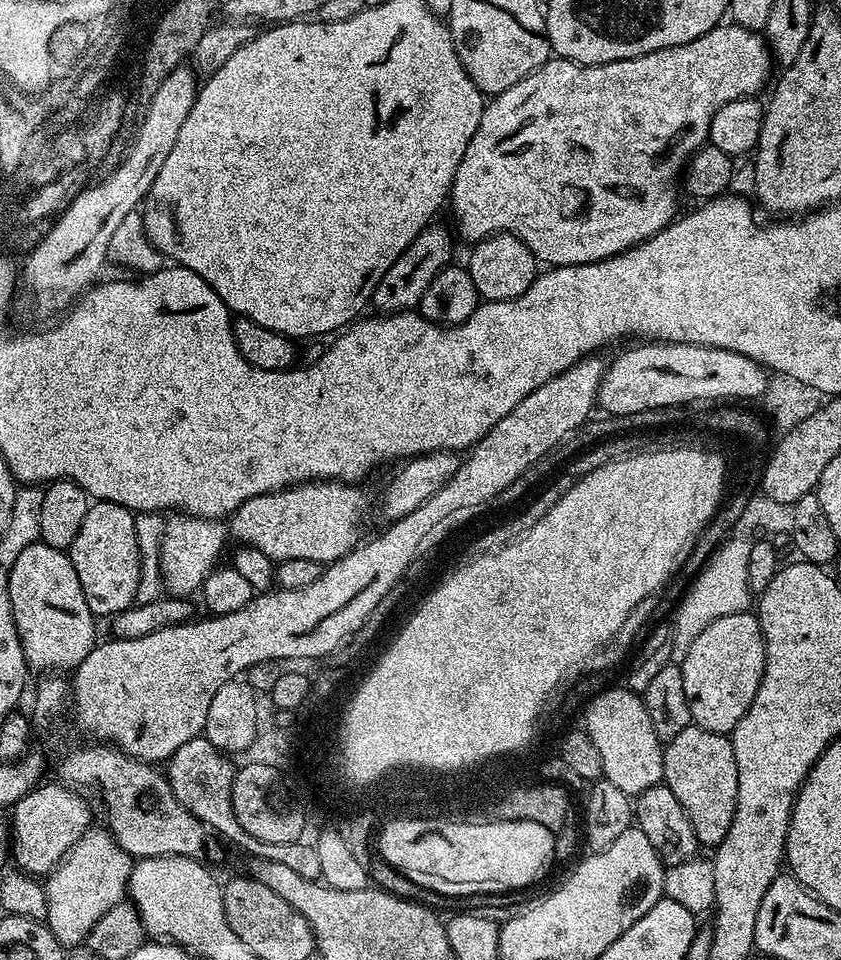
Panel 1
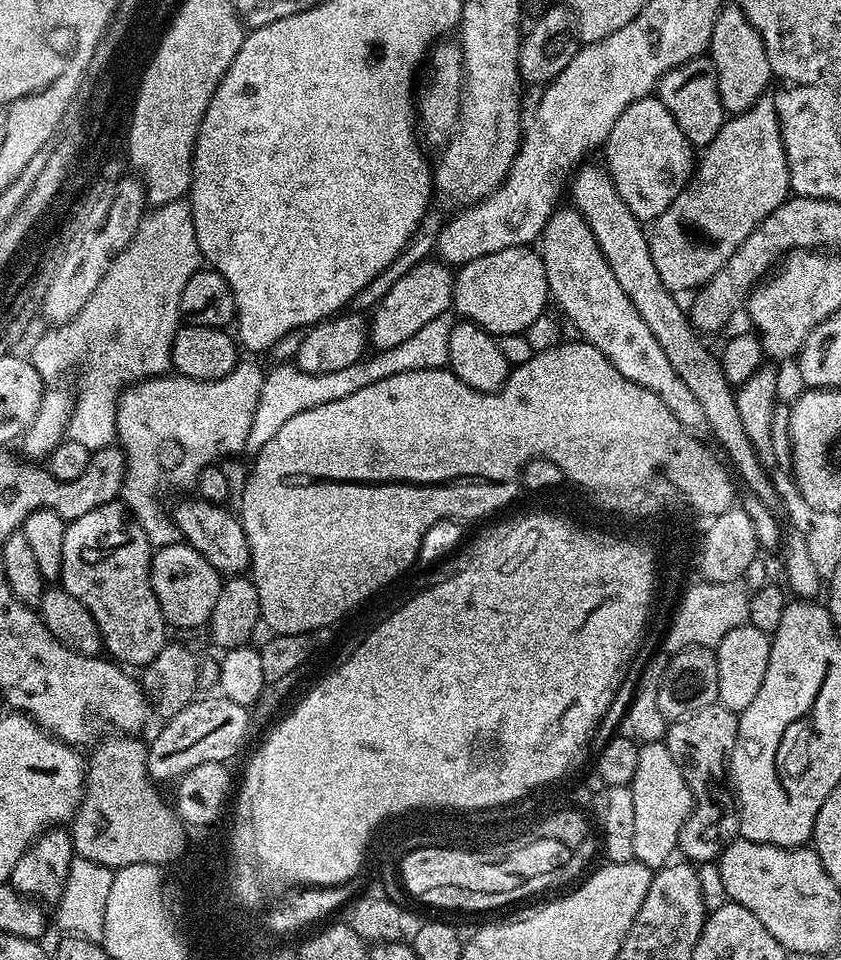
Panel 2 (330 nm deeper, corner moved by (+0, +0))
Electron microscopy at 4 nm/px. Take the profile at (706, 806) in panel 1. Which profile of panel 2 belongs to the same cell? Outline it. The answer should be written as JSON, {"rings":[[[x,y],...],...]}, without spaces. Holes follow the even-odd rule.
{"rings":[[[719,702],[706,706],[706,710],[698,710],[698,714],[690,714],[681,720],[673,720],[668,725],[666,743],[670,750],[670,758],[678,762],[682,770],[682,778],[692,791],[692,812],[686,818],[682,830],[678,834],[678,852],[685,861],[693,865],[711,864],[719,861],[727,844],[737,839],[740,830],[740,814],[734,799],[733,789],[730,787],[730,761],[732,751],[736,745],[738,734],[738,716],[731,712],[727,706]]]}

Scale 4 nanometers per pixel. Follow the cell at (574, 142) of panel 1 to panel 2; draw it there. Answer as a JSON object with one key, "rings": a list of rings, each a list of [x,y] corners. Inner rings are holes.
{"rings":[[[436,258],[423,260],[406,278],[398,278],[386,298],[377,304],[370,316],[370,344],[373,349],[393,348],[401,342],[406,342],[417,332],[426,326],[433,318],[445,315],[453,307],[452,285],[454,283],[454,272],[449,265]]]}

